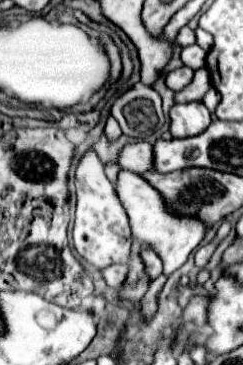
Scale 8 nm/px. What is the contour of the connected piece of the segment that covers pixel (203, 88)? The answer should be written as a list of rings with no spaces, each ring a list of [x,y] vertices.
[[[205,66],[203,68],[197,68],[195,74],[193,74],[193,82],[189,86],[185,86],[181,92],[175,94],[175,104],[201,102],[209,88],[211,88],[211,74],[207,72]]]

